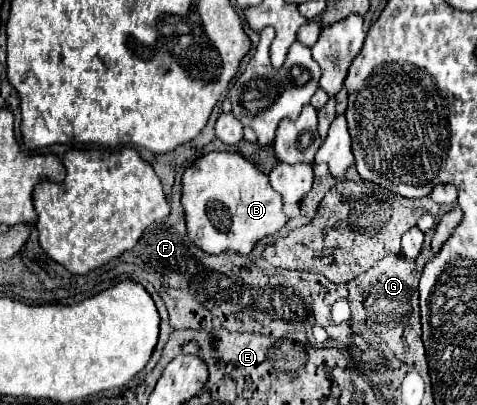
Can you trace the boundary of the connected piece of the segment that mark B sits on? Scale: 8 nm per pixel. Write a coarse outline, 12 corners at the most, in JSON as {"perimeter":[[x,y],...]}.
{"perimeter":[[237,151],[183,175],[191,239],[205,253],[251,253],[289,217]]}

